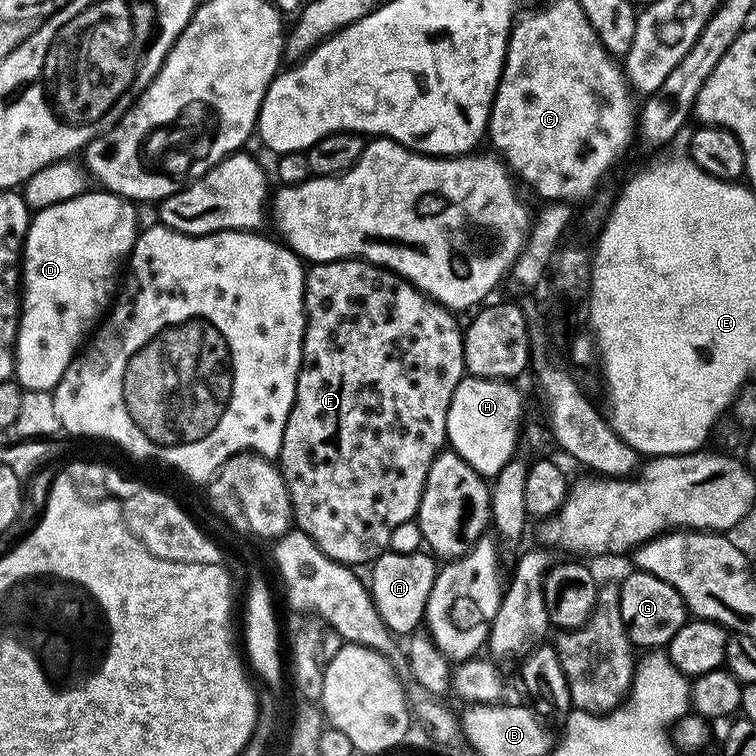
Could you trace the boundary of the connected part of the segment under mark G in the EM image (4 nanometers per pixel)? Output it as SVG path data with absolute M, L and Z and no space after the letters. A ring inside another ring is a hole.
M632 570L632 573L625 578L624 581L619 581L618 587L620 589L620 609L622 610L622 626L626 630L626 634L630 638L633 646L640 650L660 650L663 649L669 642L670 638L674 638L674 634L678 634L678 630L689 619L690 613L684 606L684 599L678 594L678 590L674 590L674 586L670 586L666 582L662 582L662 578L658 578L649 572L641 572L639 570Z

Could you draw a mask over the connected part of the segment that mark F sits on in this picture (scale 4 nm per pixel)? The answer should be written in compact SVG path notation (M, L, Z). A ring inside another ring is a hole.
M331 260L325 264L312 264L304 277L304 345L302 362L296 383L296 393L292 409L282 434L282 446L278 457L278 467L286 486L290 490L292 518L295 527L304 532L326 554L338 564L357 566L371 565L381 554L389 551L390 534L402 522L415 517L422 502L422 490L426 486L426 474L438 453L445 451L446 414L450 410L450 398L458 382L466 375L464 366L464 333L462 324L447 308L431 300L425 292L419 292L408 280L403 280L397 272L391 272L365 260Z

